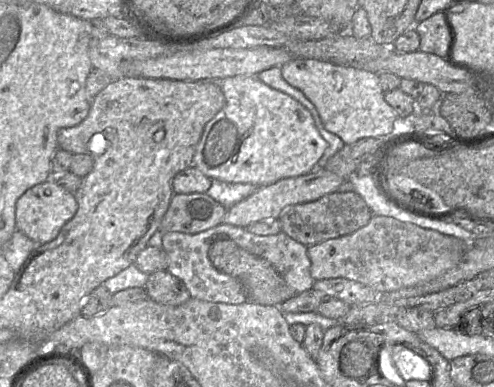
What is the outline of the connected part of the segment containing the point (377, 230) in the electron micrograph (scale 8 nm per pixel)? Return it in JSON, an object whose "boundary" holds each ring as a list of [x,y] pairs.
{"boundary":[[[373,215],[365,226],[351,234],[307,246],[307,253],[311,262],[310,274],[315,281],[346,278],[360,282],[376,292],[382,293],[414,287],[443,275],[460,262],[465,251],[474,243],[465,242],[454,236],[421,228],[415,224],[403,222],[392,217]]]}

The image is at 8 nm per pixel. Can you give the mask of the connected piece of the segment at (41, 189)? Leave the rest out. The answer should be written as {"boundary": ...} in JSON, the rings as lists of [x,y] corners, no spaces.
{"boundary":[[[54,178],[28,189],[16,202],[17,230],[23,232],[38,245],[54,240],[64,225],[76,214],[78,203],[75,195],[55,182]]]}

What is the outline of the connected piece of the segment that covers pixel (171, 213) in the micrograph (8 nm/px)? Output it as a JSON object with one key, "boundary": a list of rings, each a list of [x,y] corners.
{"boundary":[[[174,193],[159,230],[197,234],[223,223],[227,210],[207,193]]]}

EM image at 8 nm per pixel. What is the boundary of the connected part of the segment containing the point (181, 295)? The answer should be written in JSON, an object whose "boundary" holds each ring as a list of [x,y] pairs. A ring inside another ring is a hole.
{"boundary":[[[168,270],[149,274],[145,289],[150,299],[168,306],[181,305],[192,297],[185,284]]]}

